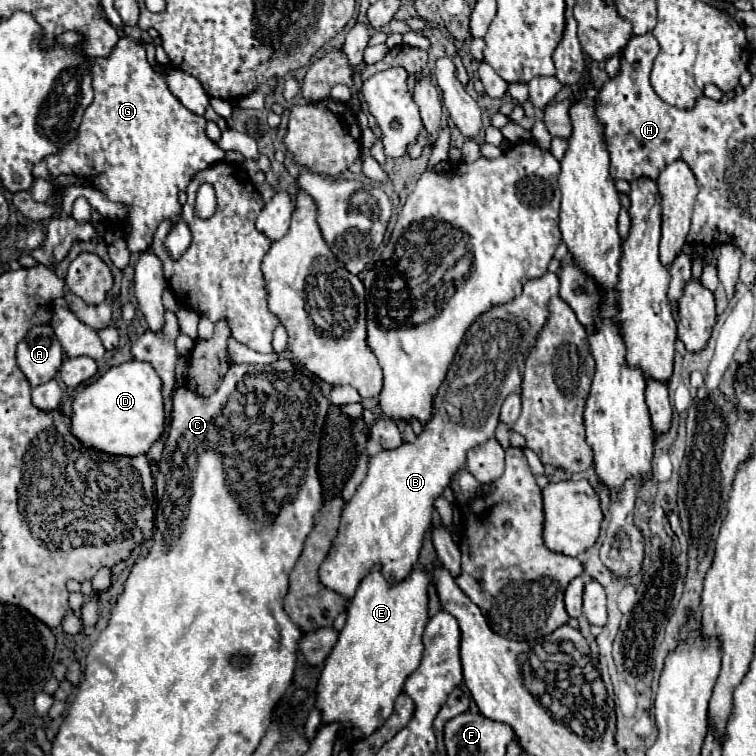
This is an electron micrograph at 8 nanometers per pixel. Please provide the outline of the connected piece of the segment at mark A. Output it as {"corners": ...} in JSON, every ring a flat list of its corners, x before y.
{"corners":[[33,326,17,346,17,364,31,386,39,386,55,378,63,362,63,350,51,326]]}

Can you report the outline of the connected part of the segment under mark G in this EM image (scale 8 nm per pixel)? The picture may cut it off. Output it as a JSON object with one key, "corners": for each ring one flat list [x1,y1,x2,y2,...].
{"corners":[[121,36,107,58,89,58,89,64,93,64,95,100,85,110,77,136,69,140,69,144,65,144,59,154,47,156,45,160,37,162,33,166,33,178,55,180,59,176,75,176,99,190,107,200,123,204,127,208,125,224,129,226,125,236,127,250,131,254,143,252,145,248,149,248,157,226,165,218,177,220,181,210,177,194,187,188,197,172,209,168,215,162,221,162,225,158,225,152,205,136,205,118,189,112,169,92,163,76,149,66,145,48,135,40]]}

